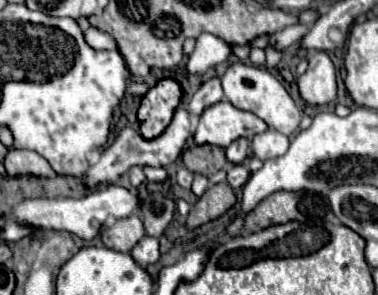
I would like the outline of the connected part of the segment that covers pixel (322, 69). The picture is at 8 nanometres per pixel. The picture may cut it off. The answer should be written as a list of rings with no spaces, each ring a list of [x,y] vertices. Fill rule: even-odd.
[[[313,51],[307,71],[297,79],[301,97],[311,105],[325,105],[337,97],[335,67],[325,51]]]

